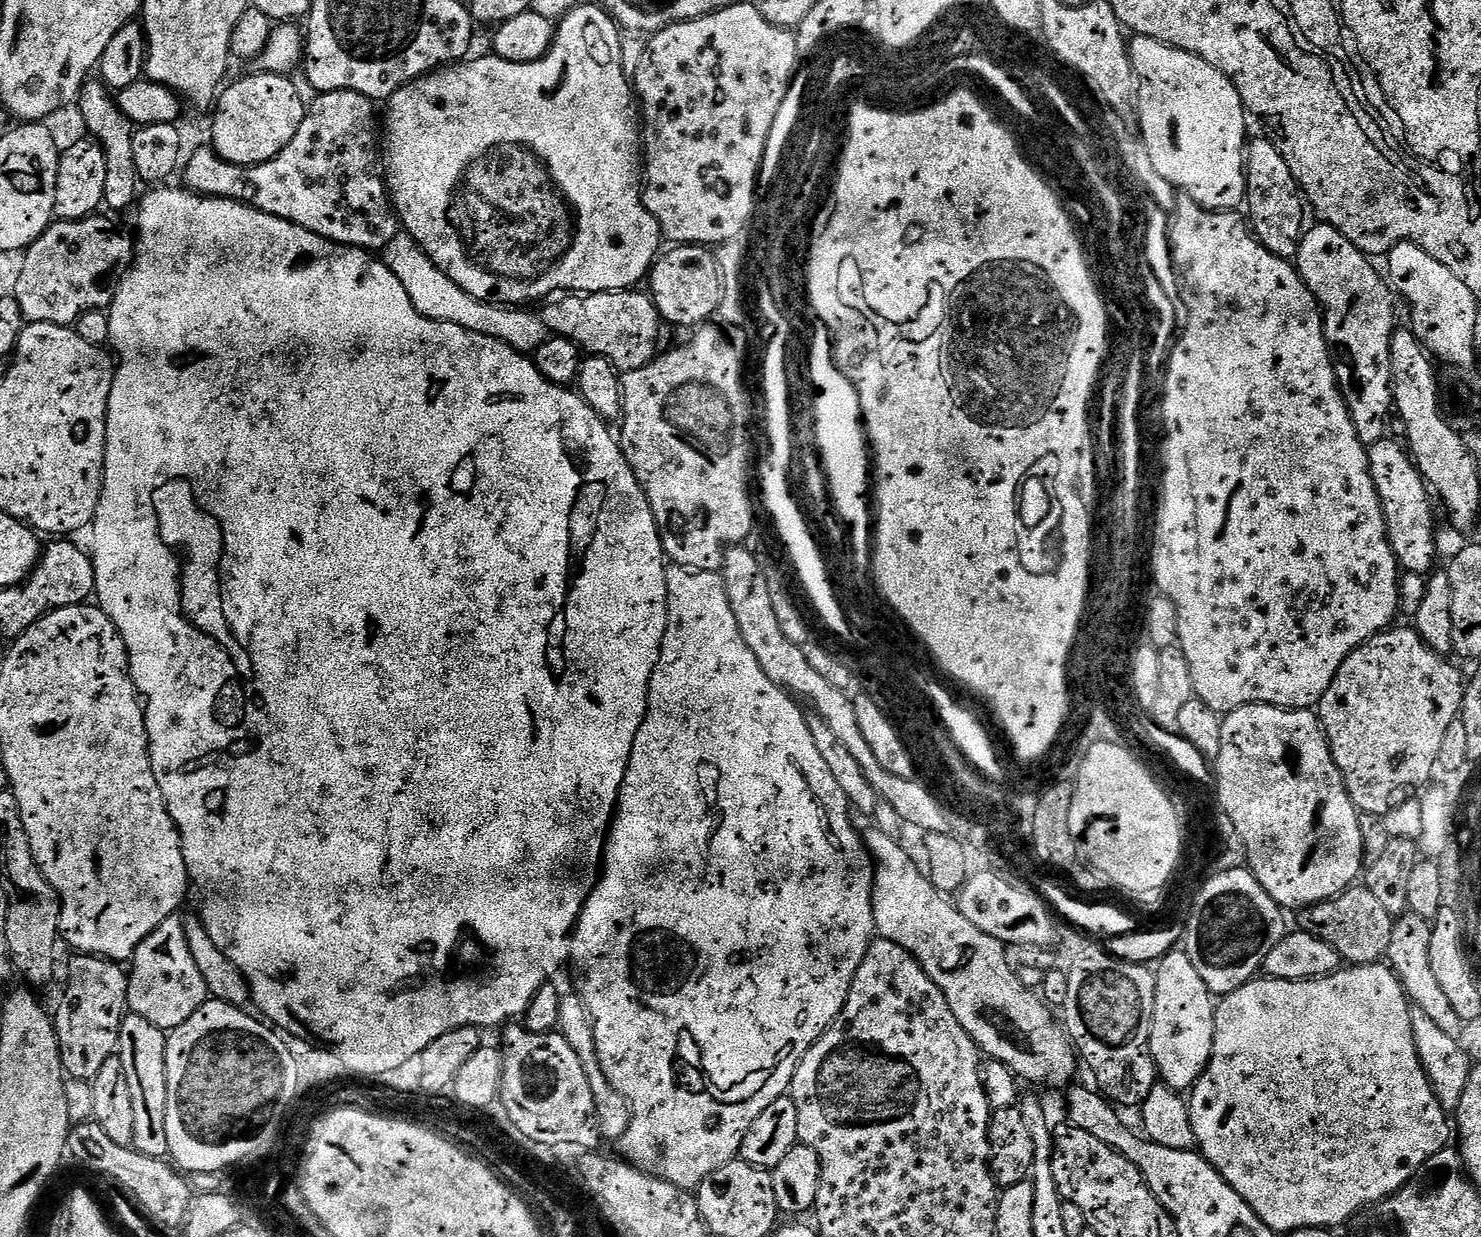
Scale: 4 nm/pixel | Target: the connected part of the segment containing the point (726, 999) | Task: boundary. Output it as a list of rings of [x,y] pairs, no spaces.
[[[672,566],[666,571],[666,582],[668,583],[668,625],[666,626],[666,634],[662,638],[660,657],[654,666],[654,674],[650,678],[648,712],[644,715],[642,726],[634,738],[628,772],[625,774],[620,787],[620,799],[616,802],[614,819],[608,829],[608,838],[602,857],[602,871],[599,873],[595,888],[588,896],[588,901],[584,904],[584,909],[580,911],[580,916],[576,919],[575,928],[572,929],[570,956],[572,952],[572,960],[576,963],[576,980],[580,983],[578,995],[584,1001],[584,1010],[592,1022],[594,1042],[598,1050],[598,1062],[602,1066],[602,1074],[606,1074],[610,1086],[614,1086],[614,1090],[618,1090],[618,1094],[622,1094],[622,1098],[628,1103],[628,1109],[632,1111],[630,1126],[618,1142],[618,1148],[621,1152],[619,1155],[633,1168],[639,1168],[648,1176],[657,1176],[659,1180],[668,1180],[674,1186],[685,1190],[696,1190],[711,1172],[739,1157],[743,1138],[750,1130],[751,1124],[766,1107],[791,1089],[797,1066],[801,1064],[804,1056],[816,1044],[816,1039],[836,1021],[838,1014],[843,1010],[844,1004],[848,1000],[848,991],[852,985],[854,974],[858,970],[862,958],[867,954],[868,945],[872,943],[876,932],[876,919],[872,913],[874,868],[870,863],[870,857],[865,847],[862,845],[862,836],[856,833],[852,826],[852,820],[848,817],[850,805],[846,794],[842,794],[838,781],[834,779],[834,774],[830,774],[826,761],[822,759],[822,754],[818,754],[818,746],[814,746],[814,734],[810,734],[808,716],[806,712],[803,712],[805,709],[784,689],[779,688],[774,682],[770,682],[770,678],[766,678],[762,666],[758,666],[758,658],[754,658],[754,654],[750,654],[750,646],[746,646],[746,642],[742,642],[738,622],[734,622],[734,610],[730,610],[730,602],[724,589],[723,575],[720,572],[693,572],[691,568]]]

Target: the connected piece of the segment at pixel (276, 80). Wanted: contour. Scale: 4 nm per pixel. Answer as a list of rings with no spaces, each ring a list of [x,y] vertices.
[[[257,71],[256,76],[244,76],[219,93],[214,105],[216,117],[210,124],[210,144],[226,162],[249,168],[251,164],[270,162],[298,134],[306,111],[305,101],[300,101],[296,84],[287,75],[278,72]]]

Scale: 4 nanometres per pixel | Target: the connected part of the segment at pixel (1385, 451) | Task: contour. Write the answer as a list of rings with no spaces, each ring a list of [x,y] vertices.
[[[1377,440],[1368,448],[1368,469],[1384,511],[1388,541],[1396,555],[1396,563],[1404,572],[1428,574],[1436,560],[1436,516],[1428,501],[1430,488],[1411,455],[1396,440]]]

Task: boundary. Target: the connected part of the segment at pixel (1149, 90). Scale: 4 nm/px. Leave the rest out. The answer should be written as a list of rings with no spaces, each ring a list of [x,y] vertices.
[[[1133,35],[1131,39],[1128,40],[1128,57],[1132,63],[1132,75],[1134,77],[1134,105],[1136,104],[1136,116],[1140,119],[1138,132],[1143,139],[1146,149],[1150,152],[1150,159],[1154,162],[1155,169],[1158,170],[1162,178],[1173,185],[1177,193],[1189,196],[1189,198],[1196,204],[1199,204],[1201,208],[1210,208],[1213,210],[1239,209],[1241,205],[1245,203],[1248,194],[1246,139],[1244,140],[1244,135],[1248,132],[1249,117],[1246,115],[1244,103],[1238,94],[1238,90],[1234,86],[1234,82],[1230,82],[1230,78],[1226,78],[1226,74],[1222,74],[1222,70],[1210,66],[1210,62],[1206,62],[1186,50],[1178,50],[1174,46],[1158,42],[1154,38]]]

